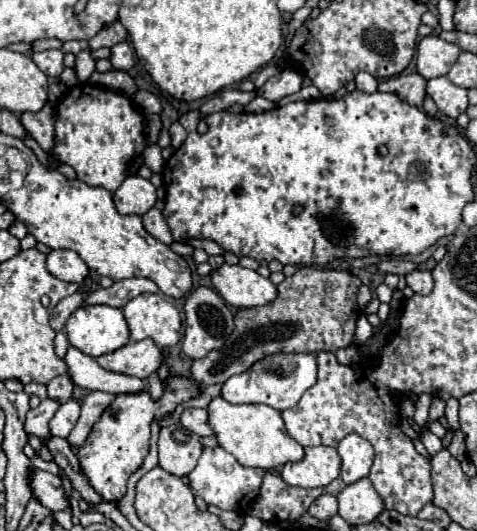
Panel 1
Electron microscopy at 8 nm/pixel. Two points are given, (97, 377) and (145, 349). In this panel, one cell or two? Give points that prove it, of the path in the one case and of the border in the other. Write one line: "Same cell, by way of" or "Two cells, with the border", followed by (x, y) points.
Two cells, with the border (95, 359), (96, 363), (105, 370), (127, 374), (127, 376), (136, 376), (146, 381)

